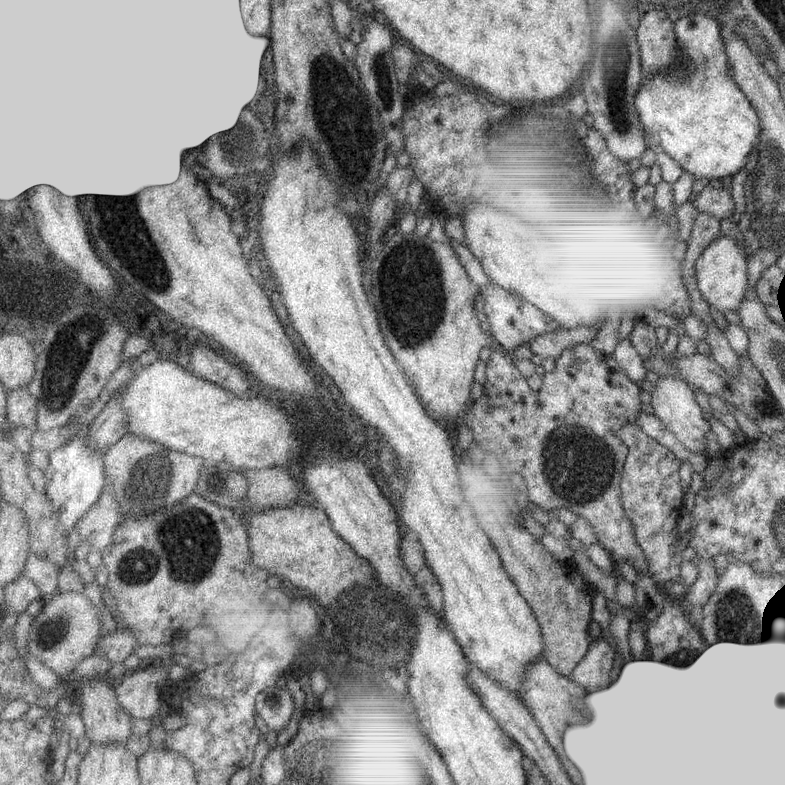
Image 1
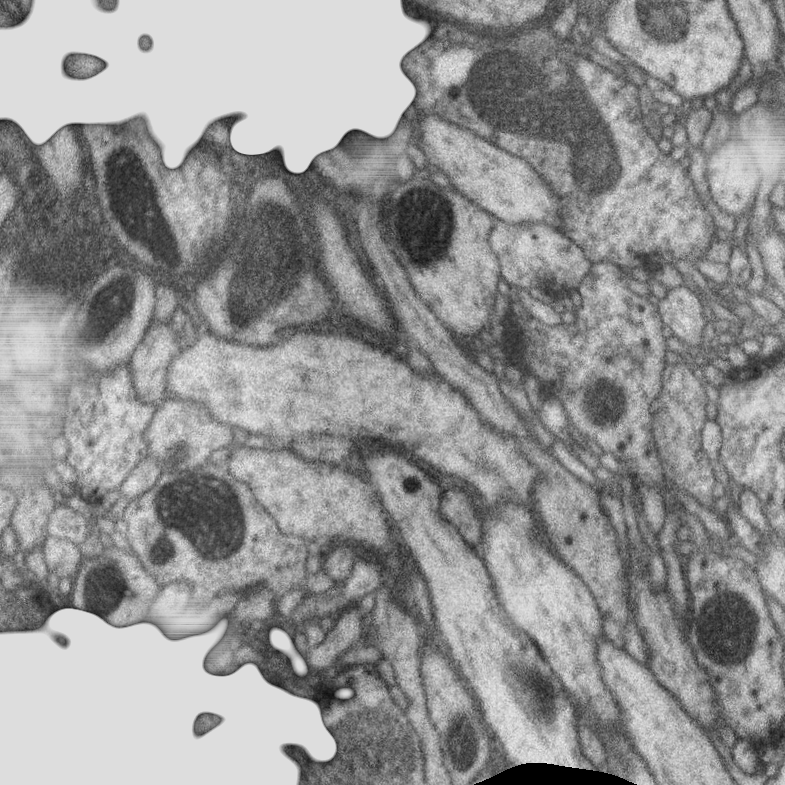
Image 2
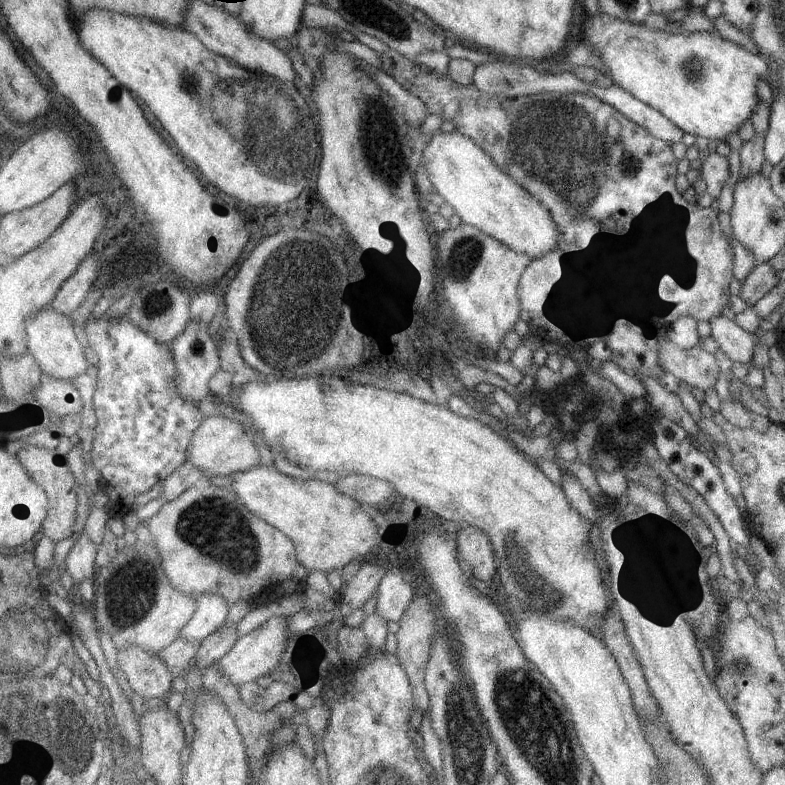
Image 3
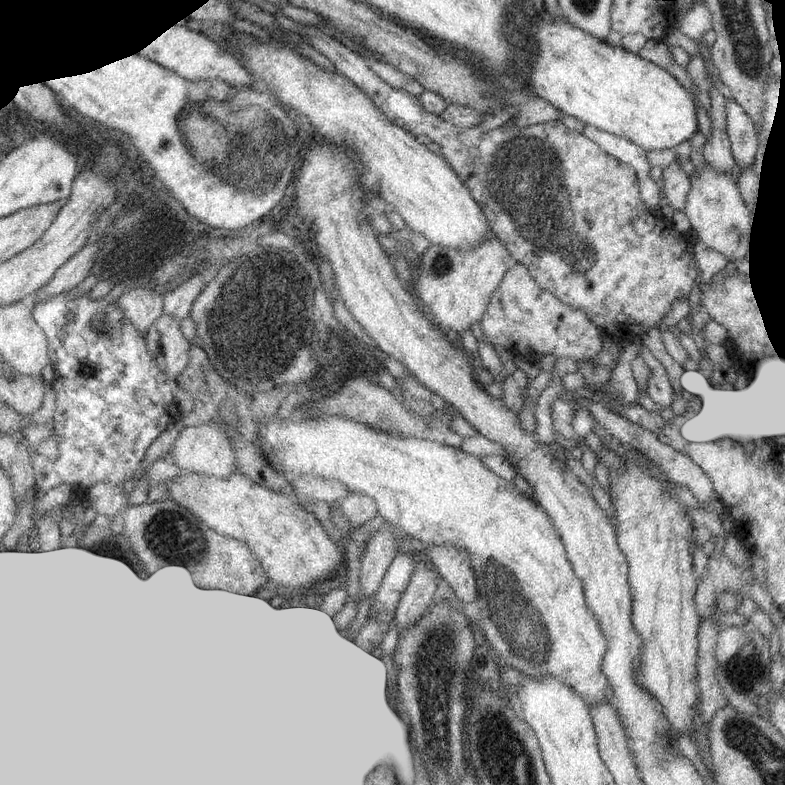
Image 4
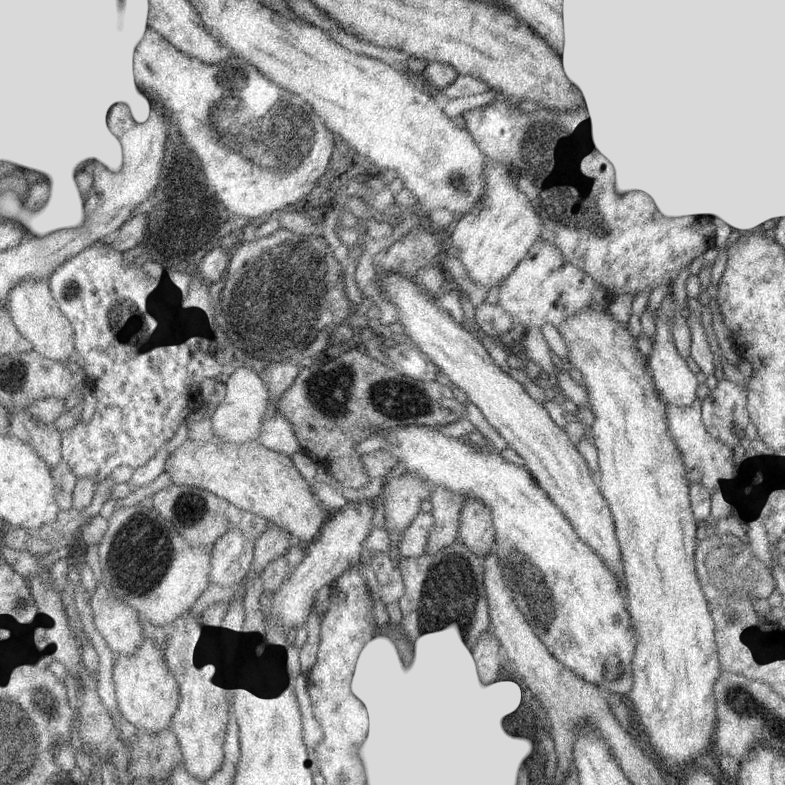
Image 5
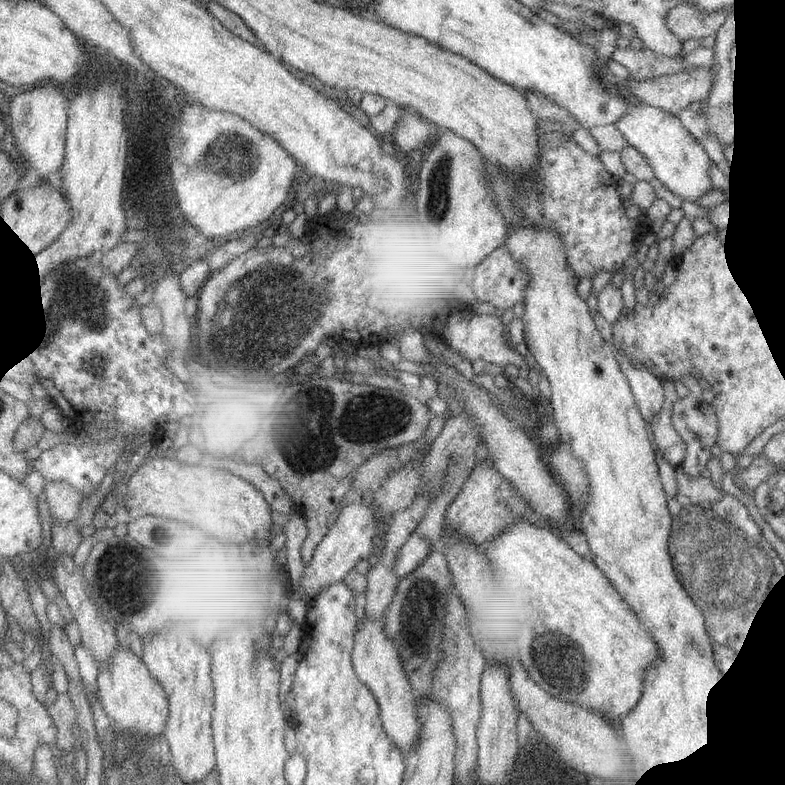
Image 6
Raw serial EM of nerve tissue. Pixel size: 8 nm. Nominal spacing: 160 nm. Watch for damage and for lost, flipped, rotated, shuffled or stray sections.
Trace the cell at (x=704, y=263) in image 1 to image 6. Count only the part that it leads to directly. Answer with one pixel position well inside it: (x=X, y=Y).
(x=679, y=162)

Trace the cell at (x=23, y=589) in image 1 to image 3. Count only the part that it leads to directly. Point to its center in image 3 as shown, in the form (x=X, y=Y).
(x=82, y=563)

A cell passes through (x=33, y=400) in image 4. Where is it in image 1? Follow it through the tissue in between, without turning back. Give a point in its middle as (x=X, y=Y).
(x=22, y=408)

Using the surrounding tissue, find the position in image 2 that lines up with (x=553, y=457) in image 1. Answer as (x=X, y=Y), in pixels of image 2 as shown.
(x=580, y=397)

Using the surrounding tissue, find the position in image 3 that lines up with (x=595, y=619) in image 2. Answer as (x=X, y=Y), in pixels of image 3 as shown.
(x=608, y=659)

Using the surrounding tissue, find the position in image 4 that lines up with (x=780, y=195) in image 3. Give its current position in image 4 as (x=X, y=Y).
(x=747, y=216)

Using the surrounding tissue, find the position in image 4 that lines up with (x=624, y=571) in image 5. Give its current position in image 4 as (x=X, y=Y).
(x=618, y=587)

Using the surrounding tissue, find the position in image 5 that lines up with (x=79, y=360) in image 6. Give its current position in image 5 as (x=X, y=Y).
(x=110, y=319)

